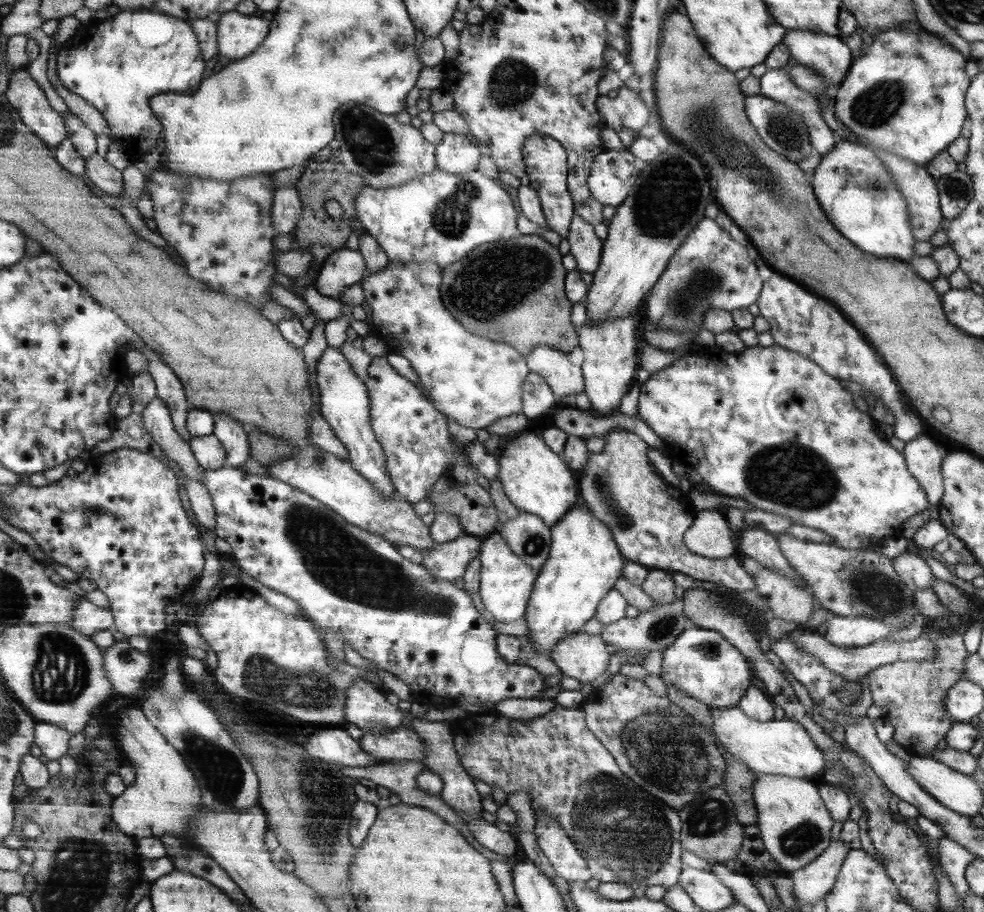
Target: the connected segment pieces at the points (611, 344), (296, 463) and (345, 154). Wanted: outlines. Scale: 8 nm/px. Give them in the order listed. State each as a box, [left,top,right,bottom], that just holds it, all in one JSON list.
[[579,314,635,417],[265,447,435,559],[332,102,437,189]]

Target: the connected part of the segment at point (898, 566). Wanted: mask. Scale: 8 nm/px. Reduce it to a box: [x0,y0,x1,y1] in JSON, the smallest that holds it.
[890,553,933,589]

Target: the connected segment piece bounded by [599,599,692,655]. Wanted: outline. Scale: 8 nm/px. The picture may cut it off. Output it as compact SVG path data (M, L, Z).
M676 599L669 604L659 605L651 612L641 612L635 618L623 618L611 624L602 625L599 636L605 644L616 646L620 650L637 650L641 655L648 651L667 648L685 630L692 626L683 613L682 601Z

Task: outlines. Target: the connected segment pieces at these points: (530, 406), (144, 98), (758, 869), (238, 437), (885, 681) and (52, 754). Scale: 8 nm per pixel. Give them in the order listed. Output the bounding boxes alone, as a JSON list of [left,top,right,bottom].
[[521,373,556,419],[56,10,208,158],[721,824,790,888],[214,415,252,468],[867,633,968,758],[35,722,71,760]]

